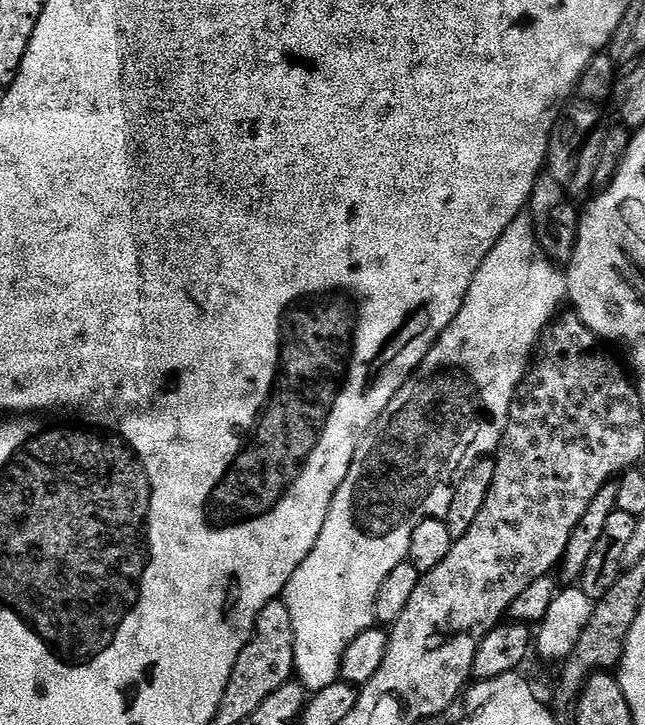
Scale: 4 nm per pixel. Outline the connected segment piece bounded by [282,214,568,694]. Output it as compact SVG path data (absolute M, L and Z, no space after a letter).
M522 214L506 226L502 238L486 254L482 266L478 266L478 274L474 274L474 282L470 282L470 290L462 302L462 310L450 322L450 326L437 338L436 345L428 351L426 358L419 368L412 373L412 377L394 394L390 406L382 410L382 414L372 424L372 429L358 442L358 450L354 450L354 462L350 462L350 474L346 474L346 482L338 486L334 494L334 502L326 514L326 522L322 526L322 534L318 534L318 542L314 542L314 550L294 570L290 582L282 593L284 605L290 610L290 622L294 622L294 662L296 663L295 679L304 688L305 693L311 694L318 690L326 690L326 686L337 683L340 680L340 663L342 654L346 654L346 646L362 634L362 630L373 627L376 624L376 599L378 590L382 590L382 582L386 582L386 574L394 570L394 566L405 563L410 550L410 538L414 530L423 520L435 520L447 517L450 510L450 502L454 498L454 490L458 477L463 473L469 463L468 451L472 444L476 444L476 456L488 458L495 453L500 446L500 440L504 437L504 431L508 425L508 415L513 398L516 397L518 386L524 381L536 351L536 345L540 342L540 337L544 335L544 329L556 319L561 311L560 303L565 303L568 294L568 281L565 273L557 265L548 259L548 255L538 246L538 238L534 234L532 218L527 214Z

